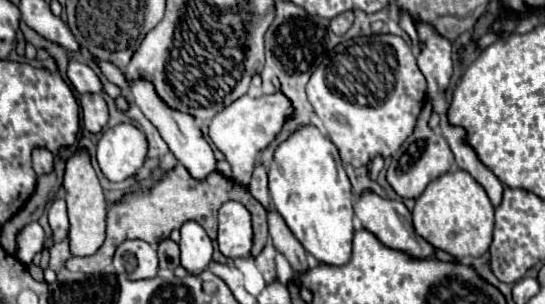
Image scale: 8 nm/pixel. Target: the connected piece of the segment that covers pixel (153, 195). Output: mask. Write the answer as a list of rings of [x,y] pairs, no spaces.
[[[177,164],[173,170],[165,172],[165,176],[159,182],[155,182],[153,186],[141,188],[131,194],[123,194],[123,198],[119,202],[113,202],[107,208],[107,236],[105,236],[103,246],[93,256],[83,256],[83,258],[71,256],[69,260],[65,260],[65,268],[69,272],[85,272],[85,274],[103,272],[109,266],[109,262],[113,260],[115,248],[125,238],[141,238],[141,240],[149,242],[151,246],[157,246],[157,242],[161,238],[167,238],[173,228],[179,228],[181,222],[187,222],[187,220],[199,222],[205,228],[205,232],[209,234],[209,238],[213,240],[213,238],[217,238],[217,210],[227,200],[241,202],[251,212],[251,224],[253,224],[251,256],[257,256],[269,238],[265,208],[247,192],[245,186],[241,186],[229,178],[223,178],[219,172],[213,172],[205,182],[197,182],[189,176],[189,172],[181,164]]]

